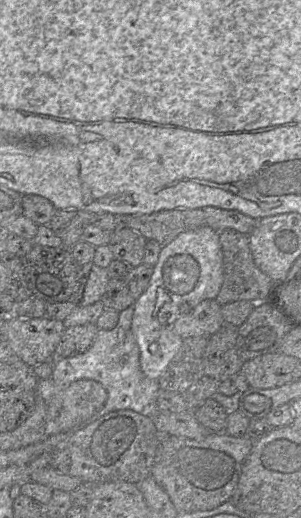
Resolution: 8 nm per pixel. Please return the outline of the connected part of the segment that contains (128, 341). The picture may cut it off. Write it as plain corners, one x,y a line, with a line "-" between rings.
133,306
120,311
118,323
113,329
99,329
93,345
86,352
71,357
53,357
50,360
53,367
51,379
58,386
69,386
75,381
88,379
97,381
105,387
108,398
101,410
96,414
96,419
120,410
150,414
151,408
155,405
160,387
158,379
148,378
141,370
140,351
131,328
133,311

